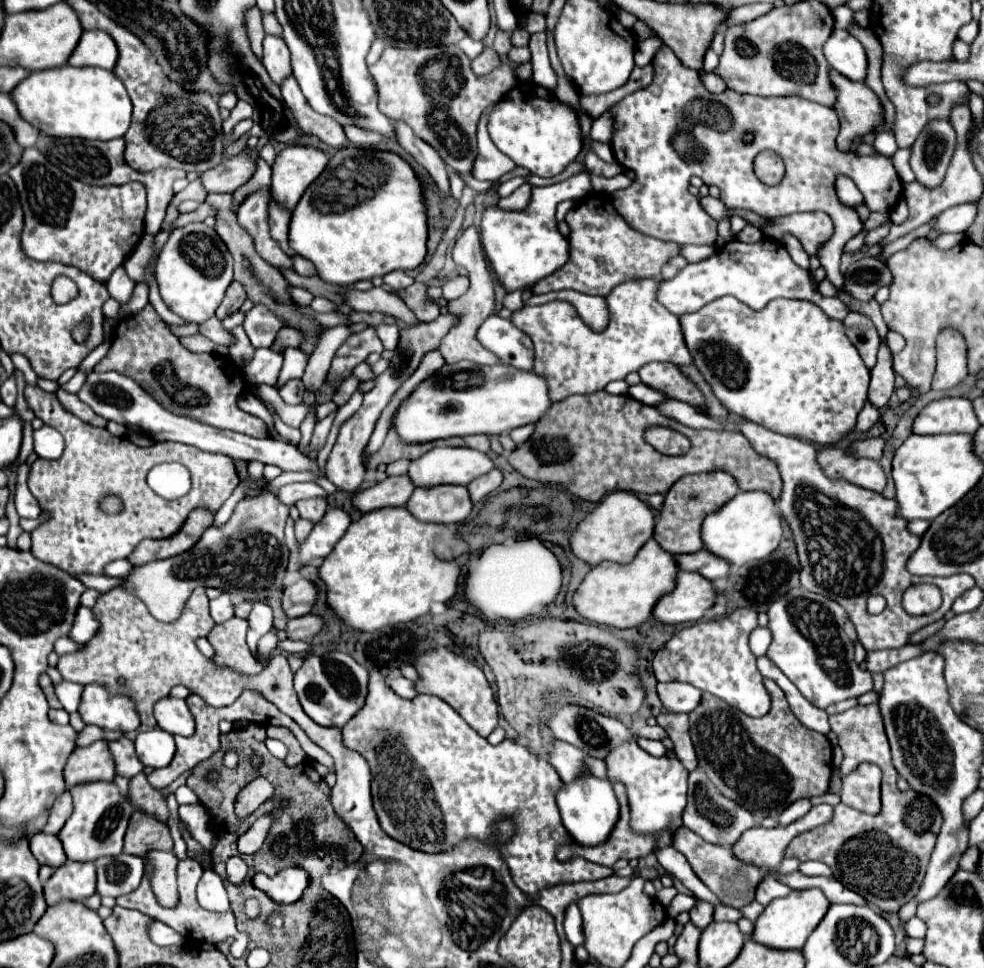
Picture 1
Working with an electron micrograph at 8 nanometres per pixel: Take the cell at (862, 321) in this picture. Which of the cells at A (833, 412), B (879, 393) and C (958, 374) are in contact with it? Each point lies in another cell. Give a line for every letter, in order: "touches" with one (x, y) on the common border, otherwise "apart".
A: touches (855, 347)
B: touches (876, 355)
C: apart

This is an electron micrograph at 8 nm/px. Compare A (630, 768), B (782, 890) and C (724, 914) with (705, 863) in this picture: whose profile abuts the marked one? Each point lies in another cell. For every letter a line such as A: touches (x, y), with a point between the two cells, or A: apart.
A: touches (674, 833)
B: touches (758, 884)
C: touches (730, 906)

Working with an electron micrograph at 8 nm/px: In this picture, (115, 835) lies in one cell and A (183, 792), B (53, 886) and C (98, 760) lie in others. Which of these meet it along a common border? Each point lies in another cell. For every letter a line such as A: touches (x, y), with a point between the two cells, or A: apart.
A: apart
B: touches (80, 861)
C: touches (90, 782)

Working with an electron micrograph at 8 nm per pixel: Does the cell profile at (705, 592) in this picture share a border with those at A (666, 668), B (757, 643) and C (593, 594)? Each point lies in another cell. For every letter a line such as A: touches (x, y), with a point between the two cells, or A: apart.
A: touches (692, 623)
B: apart
C: touches (664, 594)

